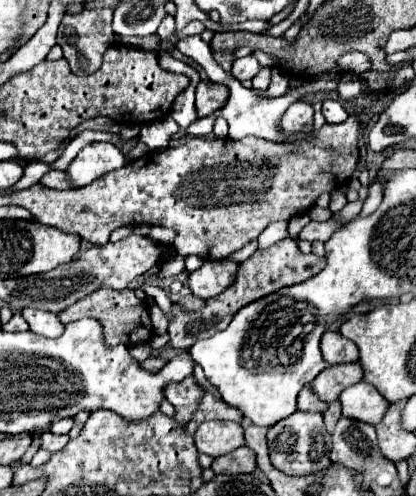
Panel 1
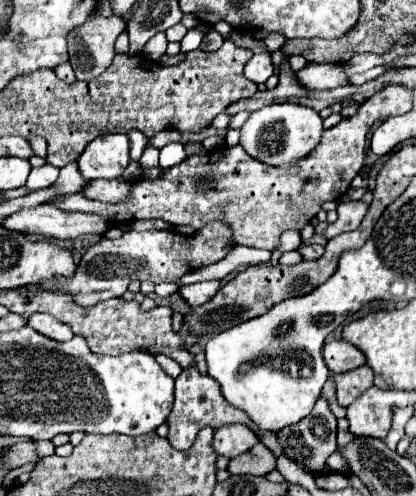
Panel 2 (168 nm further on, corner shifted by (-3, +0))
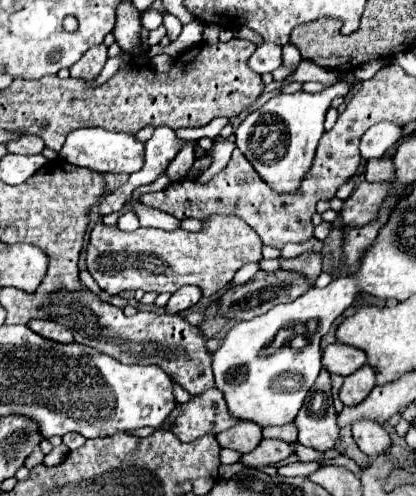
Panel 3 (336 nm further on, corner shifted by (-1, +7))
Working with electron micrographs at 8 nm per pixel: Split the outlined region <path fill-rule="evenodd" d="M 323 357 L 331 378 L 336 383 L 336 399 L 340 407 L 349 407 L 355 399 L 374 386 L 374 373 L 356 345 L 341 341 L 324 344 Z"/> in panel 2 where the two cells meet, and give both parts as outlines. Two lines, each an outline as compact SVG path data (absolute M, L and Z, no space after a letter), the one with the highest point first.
M345 340L324 344L323 357L331 375L347 373L347 371L366 365L363 352L356 345Z
M363 365L347 373L331 375L336 383L336 399L340 407L349 407L355 399L374 386L374 373L369 366Z

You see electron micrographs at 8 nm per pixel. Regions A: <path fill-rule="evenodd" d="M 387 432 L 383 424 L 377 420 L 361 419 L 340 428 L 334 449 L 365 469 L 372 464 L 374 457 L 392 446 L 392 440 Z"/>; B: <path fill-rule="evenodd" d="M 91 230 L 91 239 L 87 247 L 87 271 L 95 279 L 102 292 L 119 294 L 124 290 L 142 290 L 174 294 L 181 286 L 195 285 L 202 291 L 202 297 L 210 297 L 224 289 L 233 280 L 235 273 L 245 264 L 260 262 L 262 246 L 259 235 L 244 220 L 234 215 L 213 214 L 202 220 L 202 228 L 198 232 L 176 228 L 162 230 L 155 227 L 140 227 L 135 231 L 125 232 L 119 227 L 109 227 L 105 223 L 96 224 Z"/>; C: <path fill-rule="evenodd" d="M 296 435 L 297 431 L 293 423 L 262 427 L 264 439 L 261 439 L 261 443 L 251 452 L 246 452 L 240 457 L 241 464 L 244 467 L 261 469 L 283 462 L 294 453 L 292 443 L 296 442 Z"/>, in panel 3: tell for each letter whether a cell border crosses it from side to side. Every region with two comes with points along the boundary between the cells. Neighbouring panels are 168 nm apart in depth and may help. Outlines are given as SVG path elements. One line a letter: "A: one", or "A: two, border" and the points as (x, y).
A: two, border (350, 425), (354, 442), (372, 458)
B: one
C: two, border (264, 439), (275, 438), (291, 443)

